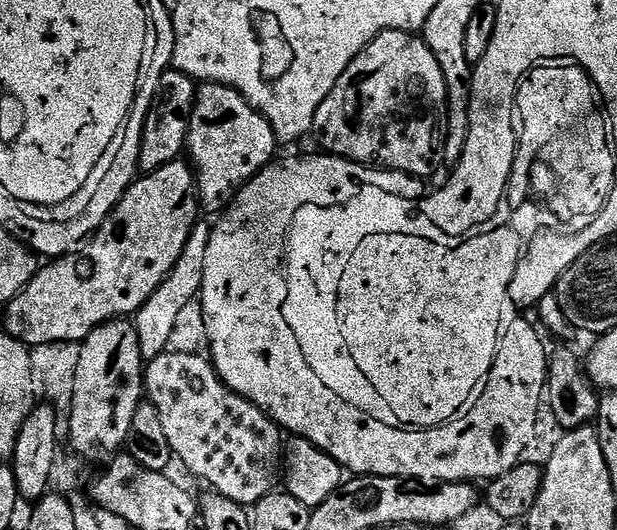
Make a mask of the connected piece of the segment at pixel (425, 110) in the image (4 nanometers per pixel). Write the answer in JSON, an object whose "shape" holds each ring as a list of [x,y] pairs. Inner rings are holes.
{"shape":[[[385,31],[362,49],[359,57],[347,65],[343,77],[335,81],[335,89],[327,93],[313,122],[315,135],[321,138],[326,152],[349,159],[352,163],[376,165],[387,171],[426,177],[445,163],[445,142],[449,132],[449,84],[435,61],[435,53],[420,34],[407,31]]]}

